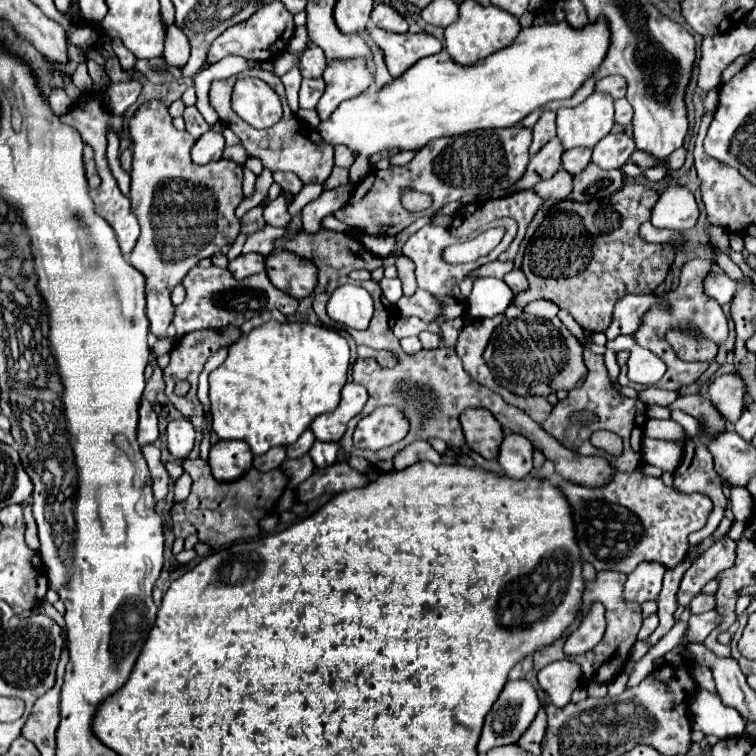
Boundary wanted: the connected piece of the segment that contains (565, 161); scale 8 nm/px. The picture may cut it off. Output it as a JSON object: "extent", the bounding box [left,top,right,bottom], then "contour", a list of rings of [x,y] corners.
{"extent":[562,148,590,174],"contour":[[[572,148],[572,150],[564,150],[562,154],[562,166],[566,172],[580,174],[588,164],[590,164],[590,148]]]}

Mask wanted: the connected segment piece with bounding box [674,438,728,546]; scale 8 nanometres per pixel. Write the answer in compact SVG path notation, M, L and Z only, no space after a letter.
M688 438L688 440L686 440L682 462L680 462L680 466L676 468L676 472L674 472L674 486L676 486L677 490L683 493L689 494L699 492L700 494L706 494L713 502L714 508L712 510L712 514L708 516L706 526L704 526L702 530L698 530L698 532L692 532L692 534L690 534L690 538L688 538L690 546L696 546L696 544L700 544L704 538L708 538L708 536L710 536L710 534L718 528L720 520L724 518L726 506L728 506L728 498L724 496L724 490L722 490L722 478L716 474L712 454L710 454L708 446L706 446L700 438Z

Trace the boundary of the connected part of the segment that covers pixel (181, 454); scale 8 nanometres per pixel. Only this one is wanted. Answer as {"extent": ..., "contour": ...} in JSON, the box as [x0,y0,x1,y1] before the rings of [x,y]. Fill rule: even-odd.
{"extent":[168,418,194,458],"contour":[[[188,418],[172,420],[168,424],[168,452],[174,458],[186,458],[194,446],[194,424]]]}

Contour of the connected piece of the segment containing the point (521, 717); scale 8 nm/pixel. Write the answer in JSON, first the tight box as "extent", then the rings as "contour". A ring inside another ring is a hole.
{"extent":[478,680,540,752],"contour":[[[526,680],[508,682],[504,686],[500,698],[496,700],[496,704],[492,706],[492,710],[486,716],[484,730],[482,730],[482,736],[480,736],[480,742],[478,742],[478,752],[488,752],[490,748],[504,746],[504,744],[516,744],[516,740],[524,734],[524,730],[534,720],[538,708],[540,708],[540,702],[538,702],[534,686],[530,686]]]}

